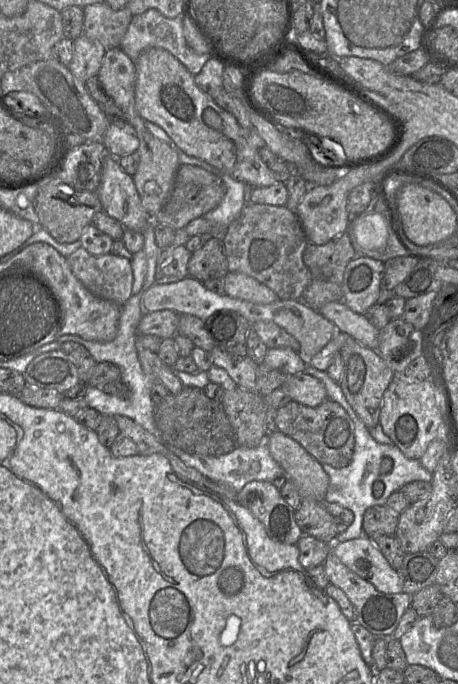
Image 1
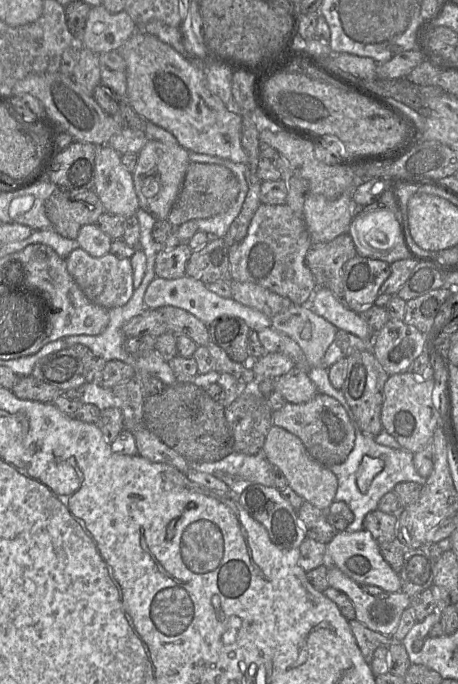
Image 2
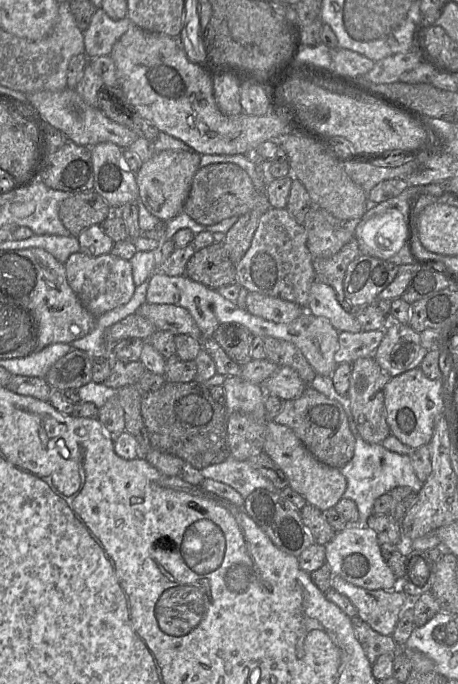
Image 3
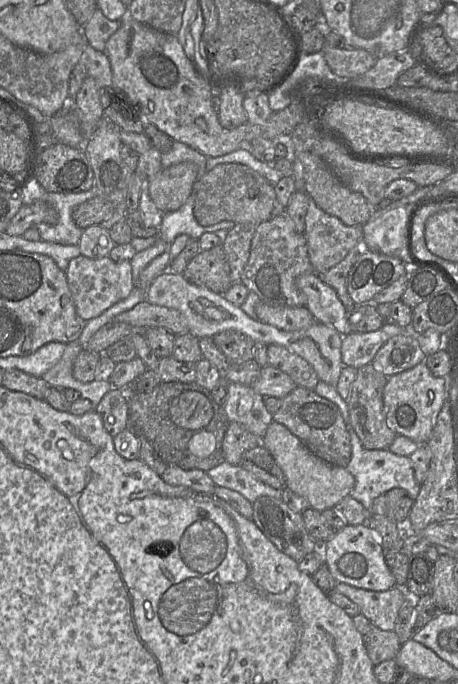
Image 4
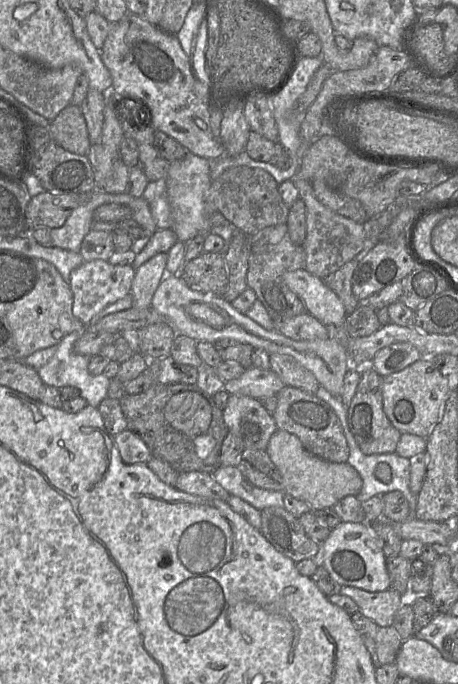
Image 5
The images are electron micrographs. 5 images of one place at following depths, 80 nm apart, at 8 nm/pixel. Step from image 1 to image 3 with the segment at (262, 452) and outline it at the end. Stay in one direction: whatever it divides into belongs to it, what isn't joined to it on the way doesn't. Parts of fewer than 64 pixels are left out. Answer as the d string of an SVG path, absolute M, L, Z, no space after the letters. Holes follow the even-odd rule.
M229 457L219 464L200 470L204 478L210 478L234 488L244 499L256 489L280 492L270 480L253 468L248 461Z

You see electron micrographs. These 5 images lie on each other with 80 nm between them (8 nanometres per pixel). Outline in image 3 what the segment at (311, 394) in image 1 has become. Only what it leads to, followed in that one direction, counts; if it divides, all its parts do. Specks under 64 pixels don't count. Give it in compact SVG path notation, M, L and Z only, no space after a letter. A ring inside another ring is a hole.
M287 366L278 369L261 384L266 394L274 395L282 401L298 398L307 386L296 371Z

